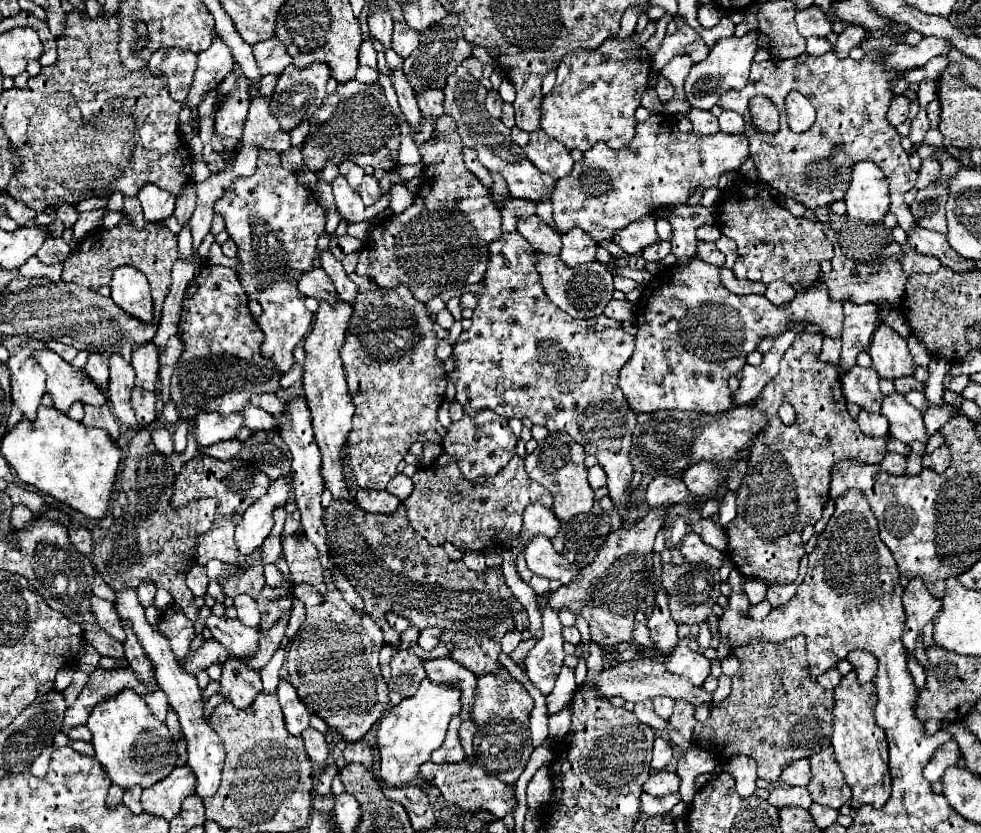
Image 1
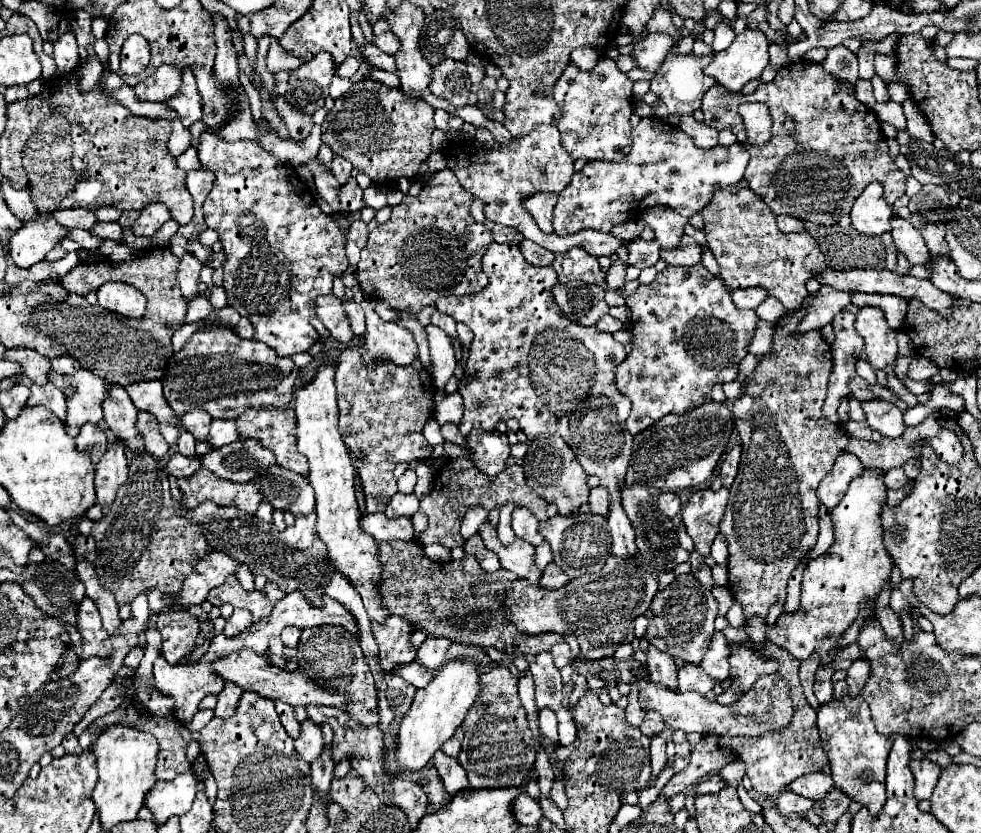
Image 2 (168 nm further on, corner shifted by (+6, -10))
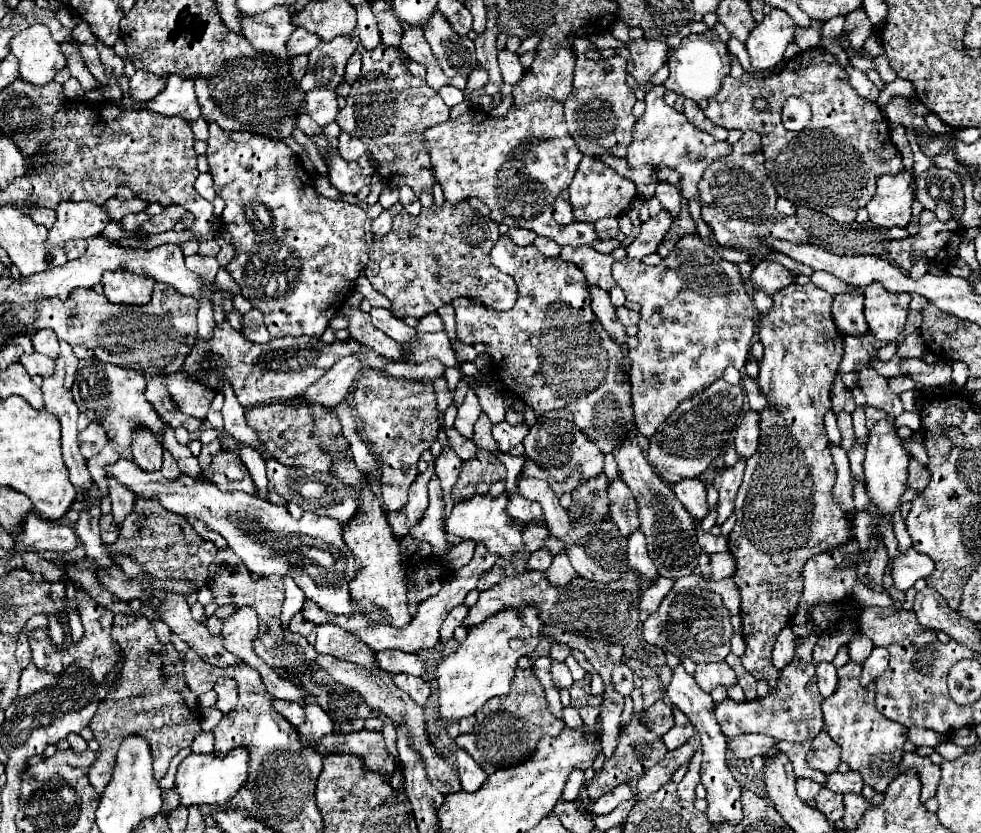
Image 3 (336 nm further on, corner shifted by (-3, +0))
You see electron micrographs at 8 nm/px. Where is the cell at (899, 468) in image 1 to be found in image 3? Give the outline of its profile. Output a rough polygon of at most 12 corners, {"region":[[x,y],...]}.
{"region":[[912,458],[908,490],[922,494],[928,482],[928,468]]}

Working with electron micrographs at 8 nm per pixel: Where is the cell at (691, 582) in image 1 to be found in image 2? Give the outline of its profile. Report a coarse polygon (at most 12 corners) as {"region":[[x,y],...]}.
{"region":[[693,574],[655,594],[645,638],[699,664],[717,600]]}

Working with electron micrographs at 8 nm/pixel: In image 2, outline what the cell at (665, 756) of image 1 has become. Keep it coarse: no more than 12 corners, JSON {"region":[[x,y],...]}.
{"region":[[651,738],[653,776],[665,768],[665,738]]}

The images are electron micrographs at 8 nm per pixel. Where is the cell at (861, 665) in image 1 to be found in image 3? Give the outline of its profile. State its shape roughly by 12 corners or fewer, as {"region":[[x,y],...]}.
{"region":[[874,648],[860,676],[866,686],[888,668],[888,650]]}

